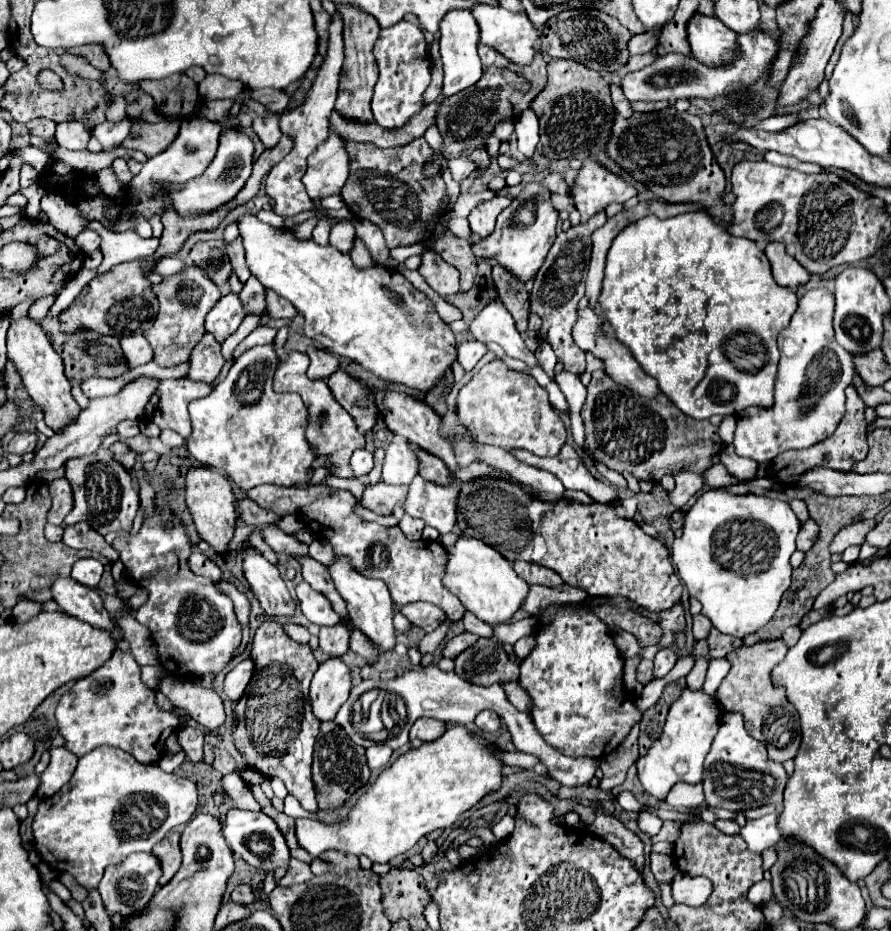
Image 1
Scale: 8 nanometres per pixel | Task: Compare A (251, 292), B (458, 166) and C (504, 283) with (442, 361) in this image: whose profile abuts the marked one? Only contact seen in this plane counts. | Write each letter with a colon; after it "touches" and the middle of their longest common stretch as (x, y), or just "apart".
A: touches (258, 280)
B: apart
C: apart

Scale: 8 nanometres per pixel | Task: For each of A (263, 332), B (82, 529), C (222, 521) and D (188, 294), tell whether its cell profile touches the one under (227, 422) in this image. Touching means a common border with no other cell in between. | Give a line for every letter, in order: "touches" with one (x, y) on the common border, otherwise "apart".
A: touches (253, 347)
B: apart
C: touches (222, 472)
D: apart

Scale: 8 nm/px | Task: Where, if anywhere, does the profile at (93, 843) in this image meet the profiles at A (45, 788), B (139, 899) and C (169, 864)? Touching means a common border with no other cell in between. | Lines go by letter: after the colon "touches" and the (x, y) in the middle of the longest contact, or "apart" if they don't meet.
A: touches (66, 783)
B: touches (119, 862)
C: touches (162, 838)

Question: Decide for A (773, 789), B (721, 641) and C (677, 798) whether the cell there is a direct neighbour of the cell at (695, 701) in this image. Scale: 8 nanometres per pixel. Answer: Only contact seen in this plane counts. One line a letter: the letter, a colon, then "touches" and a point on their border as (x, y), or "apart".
A: touches (710, 747)
B: apart
C: touches (676, 783)

